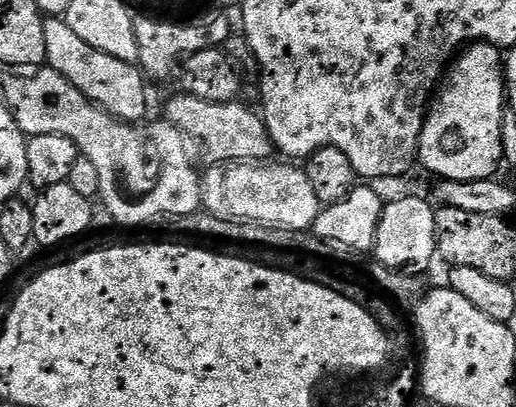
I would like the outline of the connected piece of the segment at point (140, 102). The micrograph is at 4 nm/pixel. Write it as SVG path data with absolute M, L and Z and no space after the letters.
M63 18L44 19L46 32L46 62L74 88L78 88L91 102L101 106L113 118L122 122L140 124L145 121L144 113L148 110L148 90L144 87L146 78L135 65L114 60L98 48L90 48L75 32L68 27Z

